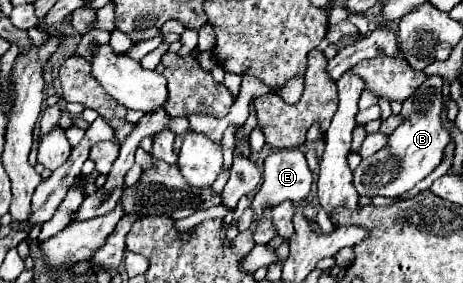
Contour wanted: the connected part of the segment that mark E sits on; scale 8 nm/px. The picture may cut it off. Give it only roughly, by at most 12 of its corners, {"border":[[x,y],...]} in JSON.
{"border":[[301,150],[267,156],[263,186],[251,206],[305,200],[313,184]]}

